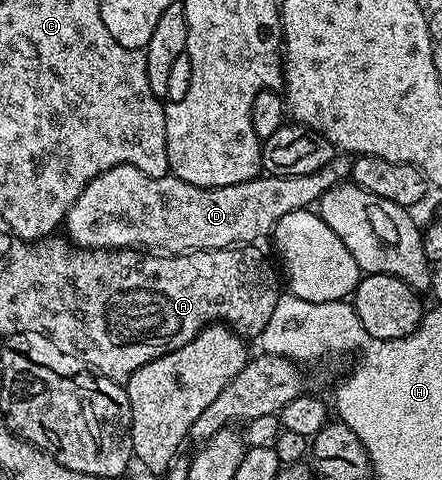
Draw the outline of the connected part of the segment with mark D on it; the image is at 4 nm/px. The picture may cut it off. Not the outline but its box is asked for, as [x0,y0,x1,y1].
[63,155,353,254]

